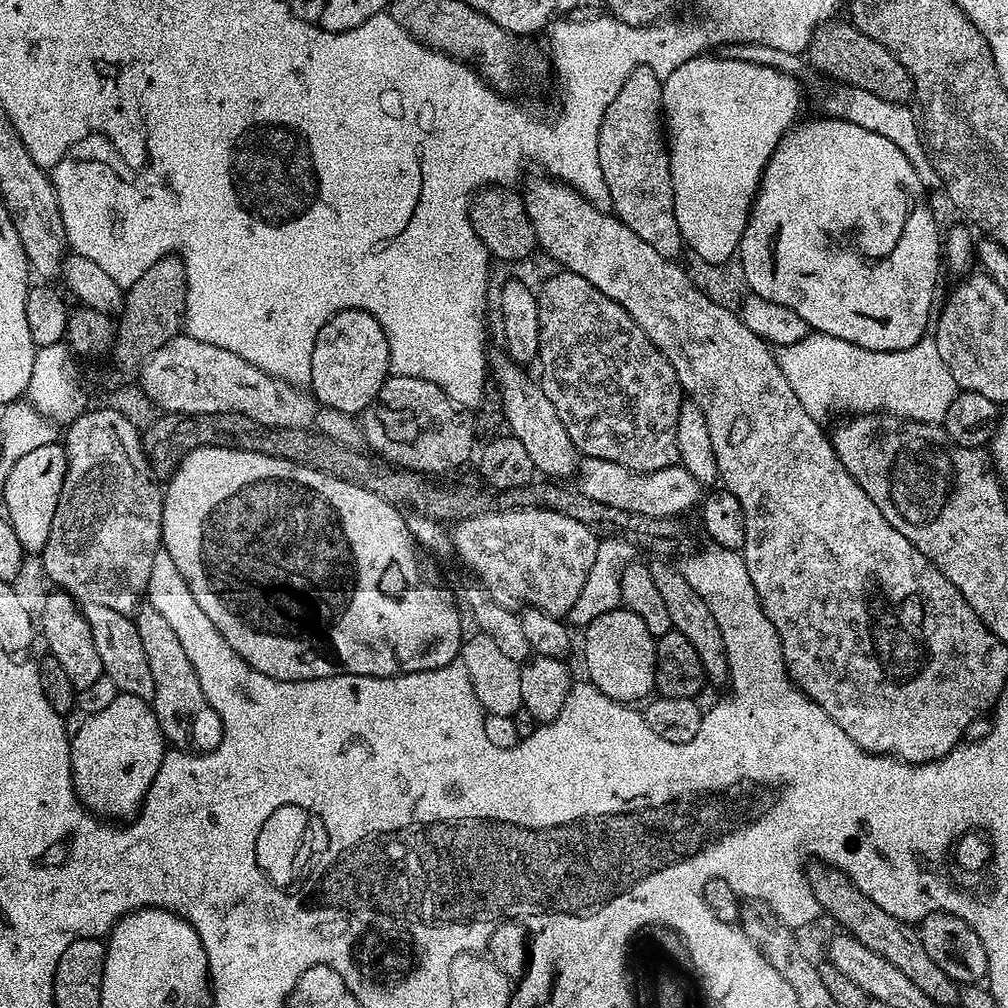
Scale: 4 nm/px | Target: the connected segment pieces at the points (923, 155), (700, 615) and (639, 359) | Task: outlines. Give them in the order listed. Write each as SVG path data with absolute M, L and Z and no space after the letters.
M836 86L836 89L825 98L824 108L828 111L825 113L829 117L854 122L854 126L863 126L865 130L874 130L874 134L882 134L882 138L894 142L894 146L898 146L898 150L902 150L902 154L906 154L906 158L910 158L910 166L914 166L925 189L933 190L932 188L939 189L941 187L938 174L932 165L932 159L928 157L928 149L924 146L924 137L921 125L918 123L917 113L913 109L911 112L911 107L908 104L886 102L886 98L878 98L878 94L870 94L870 90L851 86Z
M656 562L651 565L654 586L662 594L666 602L666 611L670 613L670 622L675 631L682 633L694 646L698 658L702 661L704 674L709 685L729 683L728 659L726 658L726 642L722 642L722 630L718 630L718 622L714 622L714 614L710 614L710 606L698 595L698 590L686 582L686 578L668 562Z
M560 270L557 273L557 276L550 277L541 288L538 288L536 297L538 326L540 327L540 355L538 357L540 376L538 375L538 383L540 389L546 394L546 398L550 398L550 406L554 406L554 410L558 410L558 418L562 422L562 426L566 426L566 434L570 434L570 442L574 442L577 453L581 457L589 456L590 458L602 458L606 462L618 462L618 466L626 466L631 472L653 472L673 467L680 459L678 454L678 414L686 399L678 382L678 374L674 374L674 366L670 366L668 359L658 350L658 346L654 346L654 342L650 342L650 338L642 330L642 326L638 326L638 322L634 322L634 318L630 318L630 314L626 314L626 310L617 300L606 298L606 294L602 294L602 290L590 286L590 282L586 282L586 278L582 278L578 274L567 270Z

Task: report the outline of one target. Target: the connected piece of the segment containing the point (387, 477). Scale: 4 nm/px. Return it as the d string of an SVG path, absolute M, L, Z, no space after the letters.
M160 414L157 420L142 432L144 452L148 456L148 464L157 477L167 478L175 472L184 456L199 448L218 446L219 448L237 448L254 454L266 454L270 458L282 458L286 462L294 462L298 466L306 466L310 470L318 470L318 474L330 474L330 478L338 478L342 482L350 482L354 486L362 486L362 490L370 490L370 494L378 494L386 502L396 505L401 510L420 512L441 522L459 522L471 516L480 516L484 512L493 511L494 504L487 496L487 491L479 492L476 488L447 488L444 484L435 484L435 479L427 475L410 472L406 468L395 467L375 455L364 450L347 448L334 442L329 436L320 435L319 431L306 428L275 428L262 426L262 422L254 422L254 418L246 418L246 414Z

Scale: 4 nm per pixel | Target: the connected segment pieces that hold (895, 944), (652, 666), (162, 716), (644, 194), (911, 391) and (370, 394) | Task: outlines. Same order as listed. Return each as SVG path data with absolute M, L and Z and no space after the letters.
M812 862L807 865L807 872L806 883L825 917L833 916L844 927L841 929L847 935L862 942L862 946L874 950L874 954L886 958L886 962L898 966L898 970L902 970L902 974L906 974L906 978L910 978L910 982L914 982L914 986L918 986L918 990L922 990L922 994L926 994L926 998L930 998L938 1006L955 1005L959 1001L960 988L956 981L938 970L930 954L926 954L926 946L922 946L919 931L909 921L894 918L894 914L886 914L882 906L866 898L866 894L862 894L862 890L858 890L852 880L836 868L823 862Z
M621 606L594 618L594 622L590 622L583 632L587 679L602 690L602 694L626 705L653 695L656 686L656 637L646 630L646 622L642 622L638 614Z
M141 603L134 619L138 638L142 638L142 650L146 650L146 662L150 662L154 674L154 698L150 701L152 713L158 718L165 741L172 743L173 740L176 743L173 745L183 745L180 743L192 732L192 719L206 708L198 674L194 674L190 658L186 658L186 649L182 642L178 642L178 634L174 634L174 626L168 625L166 618L162 618L152 604Z
M639 68L630 74L630 78L626 78L622 90L618 90L614 102L610 102L606 118L602 118L602 130L598 134L598 164L602 166L602 176L606 178L606 186L610 190L611 211L623 224L630 226L630 230L634 230L638 238L650 242L650 246L654 246L658 254L676 258L685 243L678 230L678 218L674 218L674 186L668 161L666 124L662 119L663 89L661 76L652 68Z
M809 331L802 342L779 349L776 361L782 374L786 374L786 382L790 382L790 390L798 394L798 402L802 402L806 414L821 422L827 421L827 416L844 418L849 414L887 414L923 424L940 424L946 418L946 410L950 410L950 402L954 402L958 391L954 374L946 370L946 362L942 362L942 354L938 354L938 346L932 338L919 340L906 350L879 352L854 346L854 342L842 342L842 338L834 338L830 334Z
M361 308L342 310L318 330L318 338L312 347L310 391L323 407L349 414L363 413L390 375L389 358L386 334L375 318Z

